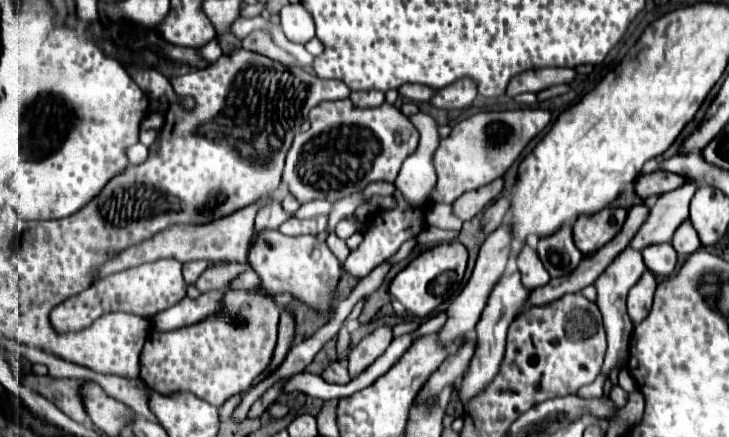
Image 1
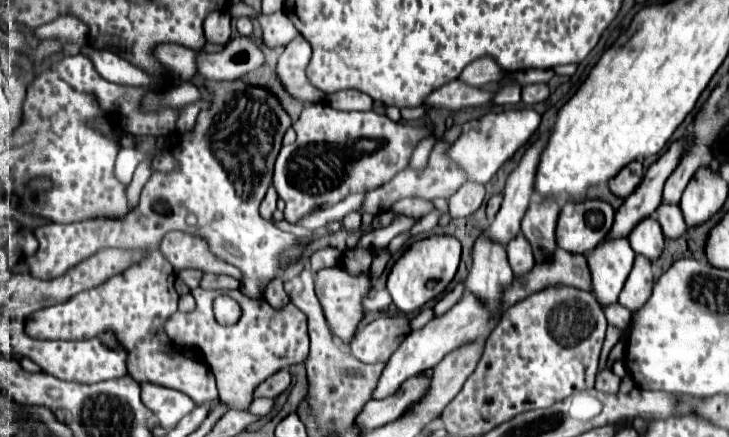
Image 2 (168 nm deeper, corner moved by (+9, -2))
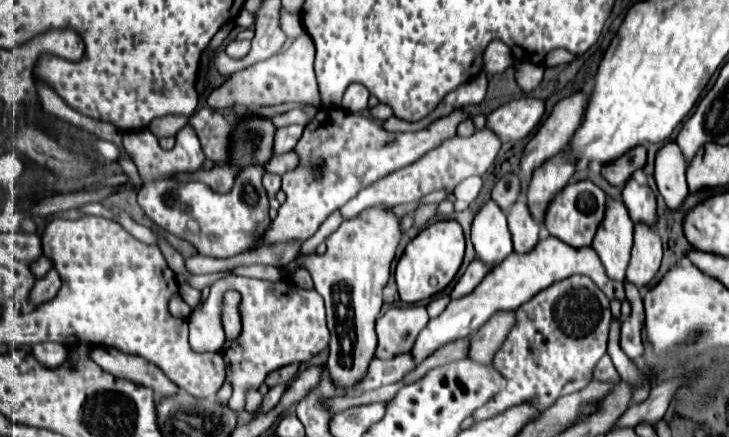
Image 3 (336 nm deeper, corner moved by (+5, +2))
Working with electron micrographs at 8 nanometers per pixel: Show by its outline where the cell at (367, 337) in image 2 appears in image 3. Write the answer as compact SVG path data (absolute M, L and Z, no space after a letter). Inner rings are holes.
M424 305L392 307L376 319L378 333L378 359L392 359L412 349L418 333L426 327L428 313Z

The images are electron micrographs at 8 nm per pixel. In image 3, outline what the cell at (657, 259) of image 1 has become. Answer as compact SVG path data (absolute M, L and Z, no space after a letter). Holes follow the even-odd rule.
M630 177L622 189L622 201L628 207L632 221L644 221L648 225L656 223L656 195L648 185L640 185Z

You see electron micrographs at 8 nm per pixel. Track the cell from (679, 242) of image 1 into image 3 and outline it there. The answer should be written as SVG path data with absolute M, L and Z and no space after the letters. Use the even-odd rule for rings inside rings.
M668 141L662 145L656 153L656 185L660 195L664 197L666 205L670 209L680 207L680 203L688 195L688 185L686 185L686 161L680 151L680 147L674 141Z

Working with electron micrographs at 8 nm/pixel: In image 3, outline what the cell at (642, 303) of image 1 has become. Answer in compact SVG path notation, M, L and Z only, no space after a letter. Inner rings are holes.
M646 223L634 225L634 247L626 279L636 287L644 287L656 275L662 261L662 239L654 227Z

